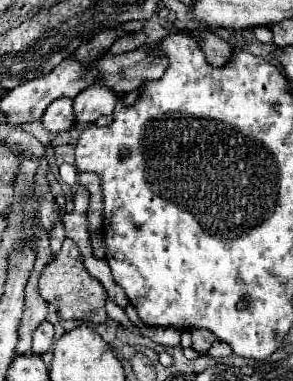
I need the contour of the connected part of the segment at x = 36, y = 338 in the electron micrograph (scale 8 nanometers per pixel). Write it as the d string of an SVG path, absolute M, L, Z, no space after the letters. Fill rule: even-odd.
M45 321L33 333L33 353L43 355L51 349L51 345L53 345L53 325L49 321Z

